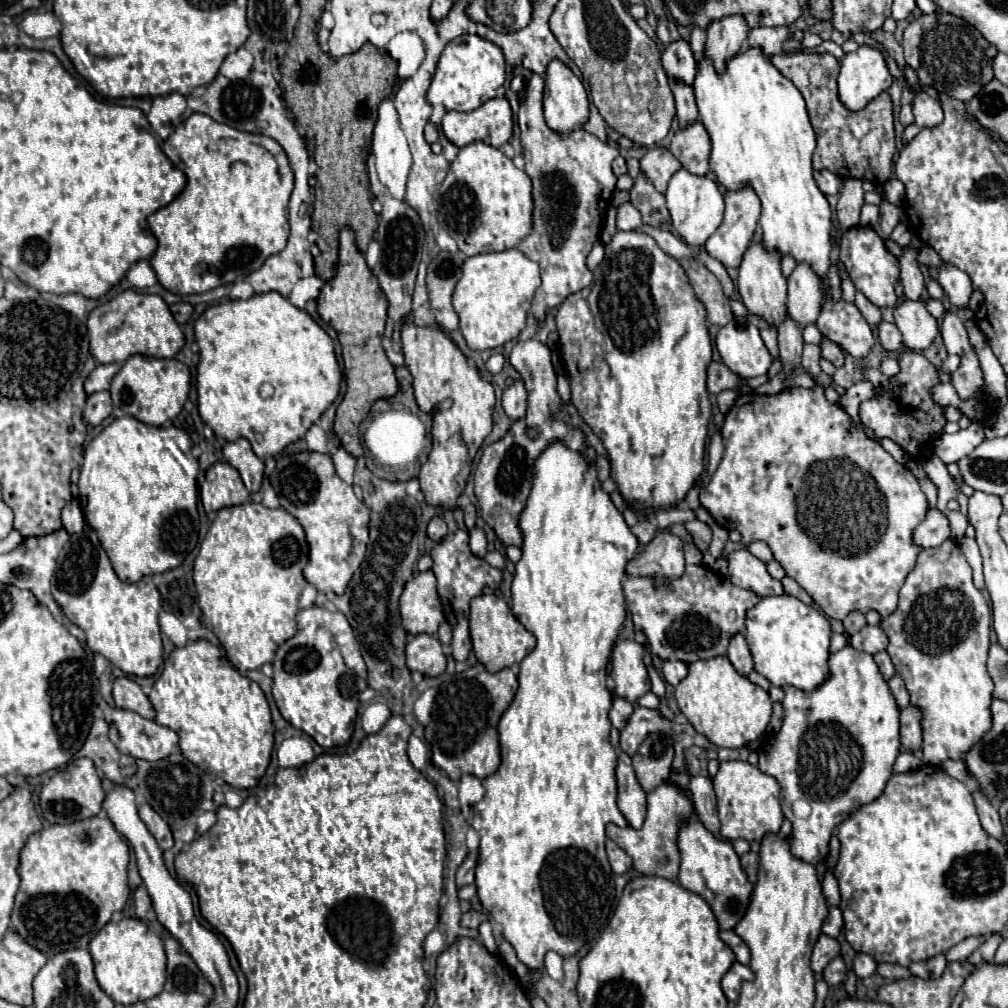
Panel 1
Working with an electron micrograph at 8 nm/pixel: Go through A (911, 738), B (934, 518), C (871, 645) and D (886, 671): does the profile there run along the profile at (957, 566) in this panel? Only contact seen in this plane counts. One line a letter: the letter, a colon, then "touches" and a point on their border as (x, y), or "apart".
A: touches (920, 723)
B: touches (937, 545)
C: touches (886, 636)
D: touches (891, 661)

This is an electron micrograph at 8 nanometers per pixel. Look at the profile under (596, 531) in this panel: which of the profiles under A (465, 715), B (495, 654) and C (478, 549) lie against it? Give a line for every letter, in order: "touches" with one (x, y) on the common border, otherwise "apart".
A: touches (497, 728)
B: touches (525, 628)
C: apart

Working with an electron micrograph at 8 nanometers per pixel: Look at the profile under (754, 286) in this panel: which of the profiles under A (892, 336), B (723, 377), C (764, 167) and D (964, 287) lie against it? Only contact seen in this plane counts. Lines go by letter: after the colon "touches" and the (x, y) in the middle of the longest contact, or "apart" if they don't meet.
A: apart
B: apart
C: touches (769, 251)
D: apart

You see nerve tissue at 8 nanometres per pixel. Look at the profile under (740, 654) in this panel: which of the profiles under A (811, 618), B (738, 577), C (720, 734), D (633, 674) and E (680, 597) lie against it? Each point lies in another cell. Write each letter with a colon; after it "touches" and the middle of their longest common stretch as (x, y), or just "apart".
A: touches (749, 650)
B: apart
C: touches (734, 667)
D: apart
E: touches (730, 640)

